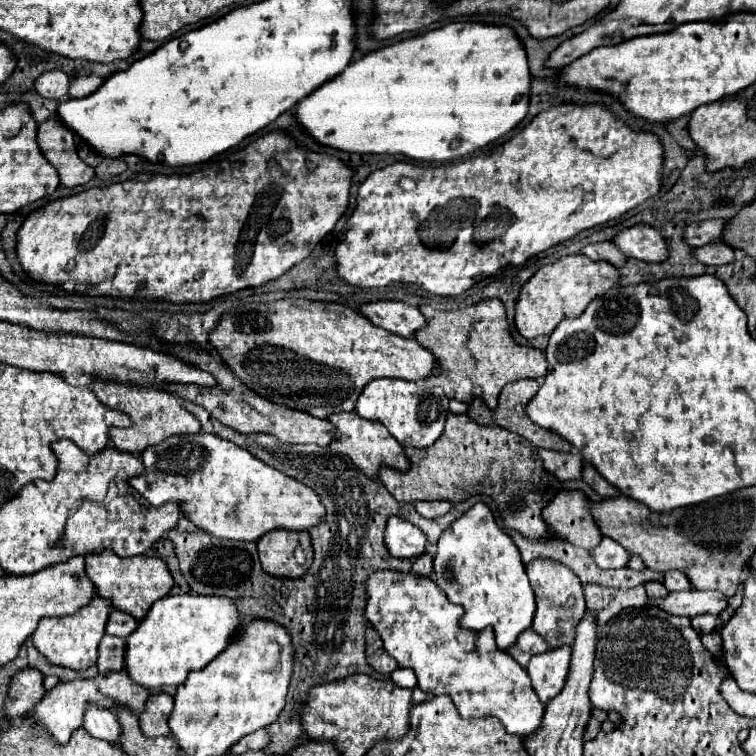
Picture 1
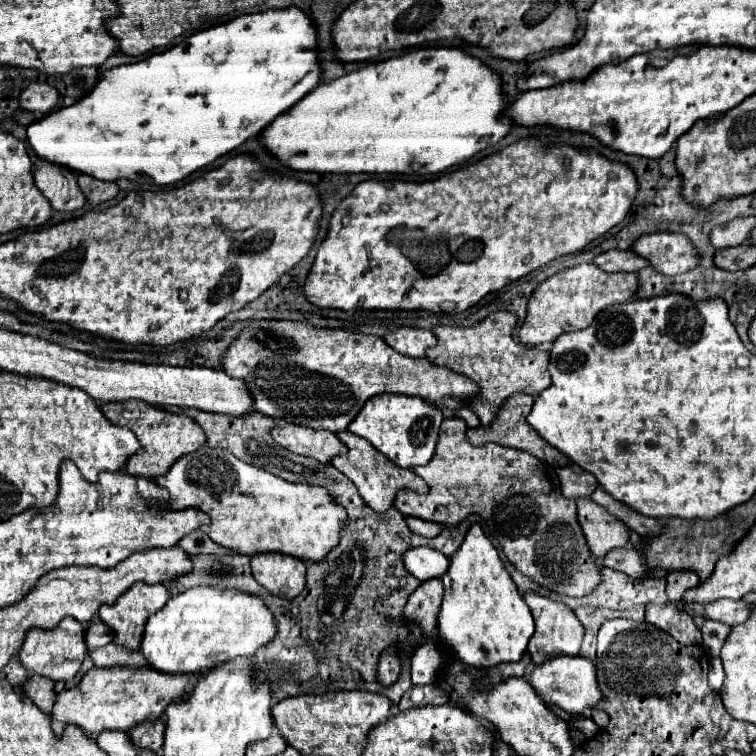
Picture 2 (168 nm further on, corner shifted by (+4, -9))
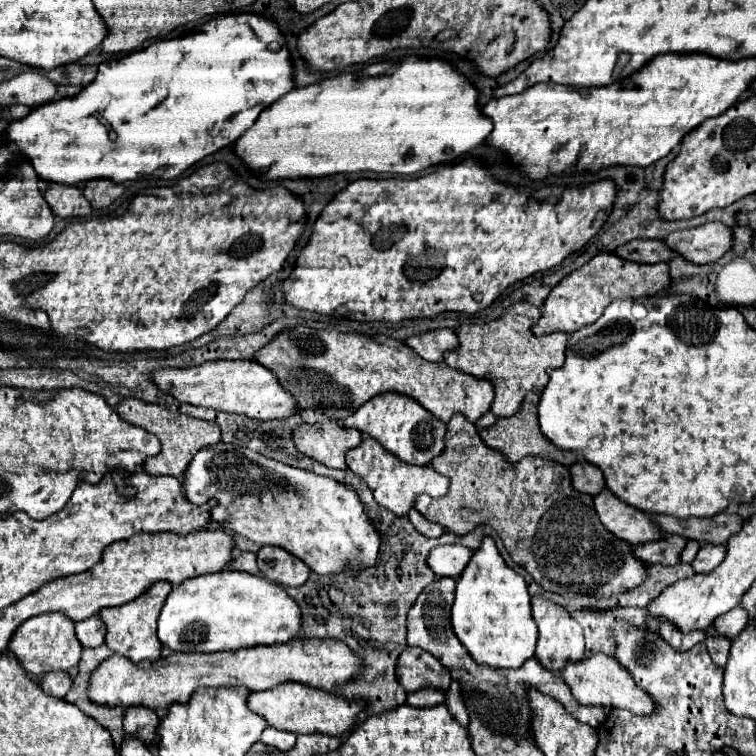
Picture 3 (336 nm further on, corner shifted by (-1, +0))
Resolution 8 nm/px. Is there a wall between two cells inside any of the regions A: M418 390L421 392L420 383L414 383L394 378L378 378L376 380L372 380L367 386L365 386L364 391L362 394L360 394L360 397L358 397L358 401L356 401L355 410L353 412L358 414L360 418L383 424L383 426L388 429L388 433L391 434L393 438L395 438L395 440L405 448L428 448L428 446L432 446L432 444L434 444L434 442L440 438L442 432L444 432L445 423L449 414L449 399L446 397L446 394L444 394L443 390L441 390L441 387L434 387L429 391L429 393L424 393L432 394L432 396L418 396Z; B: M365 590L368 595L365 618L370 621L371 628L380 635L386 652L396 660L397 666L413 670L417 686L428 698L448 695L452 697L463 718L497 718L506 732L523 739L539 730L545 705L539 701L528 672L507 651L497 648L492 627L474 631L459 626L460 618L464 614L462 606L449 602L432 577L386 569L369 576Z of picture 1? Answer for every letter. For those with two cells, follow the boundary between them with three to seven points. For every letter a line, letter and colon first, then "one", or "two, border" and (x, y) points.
A: one
B: one

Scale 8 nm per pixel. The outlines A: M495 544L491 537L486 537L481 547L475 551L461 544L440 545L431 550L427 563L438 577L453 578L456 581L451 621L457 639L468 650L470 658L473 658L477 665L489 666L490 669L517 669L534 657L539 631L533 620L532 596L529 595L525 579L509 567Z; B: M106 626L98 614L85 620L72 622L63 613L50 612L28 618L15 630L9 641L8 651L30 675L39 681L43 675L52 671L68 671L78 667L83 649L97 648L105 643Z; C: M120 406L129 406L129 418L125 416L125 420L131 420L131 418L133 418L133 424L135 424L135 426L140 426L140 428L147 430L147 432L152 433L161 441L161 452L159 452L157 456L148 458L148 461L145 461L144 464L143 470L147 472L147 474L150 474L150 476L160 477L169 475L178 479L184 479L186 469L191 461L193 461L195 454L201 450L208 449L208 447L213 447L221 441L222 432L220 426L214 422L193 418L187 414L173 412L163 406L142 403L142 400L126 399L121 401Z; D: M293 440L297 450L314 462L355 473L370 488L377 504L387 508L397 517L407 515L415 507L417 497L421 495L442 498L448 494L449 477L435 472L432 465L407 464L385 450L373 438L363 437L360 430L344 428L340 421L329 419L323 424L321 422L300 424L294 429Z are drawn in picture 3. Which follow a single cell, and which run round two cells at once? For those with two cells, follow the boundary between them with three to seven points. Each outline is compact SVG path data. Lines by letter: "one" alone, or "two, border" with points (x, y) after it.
A: two, border (474, 551), (465, 566), (456, 581)
B: two, border (74, 622), (74, 635), (84, 648)
C: one
D: two, border (363, 437), (356, 447), (353, 447), (346, 453), (345, 462), (347, 469)

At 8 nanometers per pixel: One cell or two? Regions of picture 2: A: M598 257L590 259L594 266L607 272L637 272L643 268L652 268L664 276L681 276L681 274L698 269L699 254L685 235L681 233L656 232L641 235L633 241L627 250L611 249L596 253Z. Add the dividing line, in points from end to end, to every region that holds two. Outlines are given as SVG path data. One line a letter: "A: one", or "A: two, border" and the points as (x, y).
A: two, border (630, 250), (643, 258), (649, 267)

